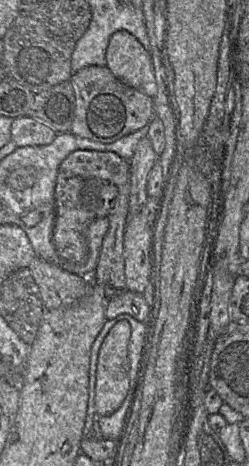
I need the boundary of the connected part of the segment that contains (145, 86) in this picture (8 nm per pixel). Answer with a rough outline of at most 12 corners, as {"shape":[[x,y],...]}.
{"shape":[[114,32],[105,56],[117,79],[152,98],[151,53]]}

